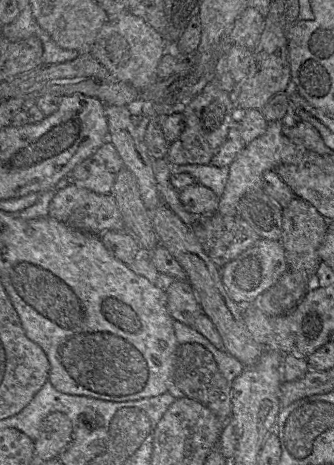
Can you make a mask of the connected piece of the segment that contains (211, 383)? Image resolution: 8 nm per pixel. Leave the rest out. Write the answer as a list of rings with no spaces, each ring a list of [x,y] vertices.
[[[184,343],[178,346],[174,368],[174,384],[187,396],[210,410],[225,424],[232,414],[231,383],[218,369],[210,351],[198,343]]]

